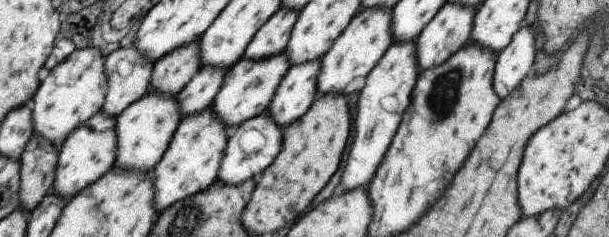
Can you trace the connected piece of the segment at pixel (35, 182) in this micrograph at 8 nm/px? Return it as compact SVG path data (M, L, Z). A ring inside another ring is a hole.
M32 134L20 153L19 208L31 211L52 189L58 147L47 138Z

